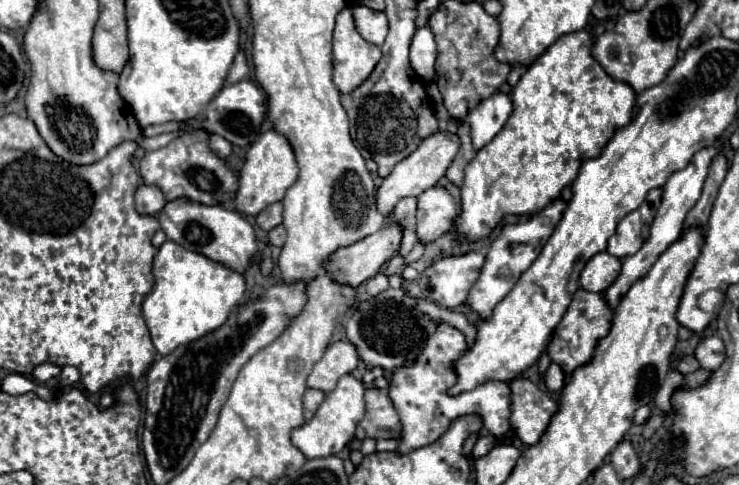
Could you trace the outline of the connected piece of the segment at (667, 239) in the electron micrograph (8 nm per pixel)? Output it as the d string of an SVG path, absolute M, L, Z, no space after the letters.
M717 140L711 148L705 148L703 152L697 152L691 160L691 164L687 164L687 168L683 168L683 172L675 172L669 176L667 184L663 186L663 196L661 196L661 206L657 210L657 216L651 224L651 232L649 232L649 238L643 242L643 246L639 248L639 252L635 252L633 256L627 256L623 258L623 268L621 268L621 274L619 278L603 292L603 298L605 302L609 304L611 310L617 308L619 300L627 294L627 290L647 274L647 270L657 262L657 258L667 250L667 246L671 246L683 232L683 222L685 222L685 216L687 212L697 204L699 196L701 196L701 188L703 188L703 182L707 178L707 172L709 172L709 166L711 166L711 160L715 154L719 154L723 150L723 142Z

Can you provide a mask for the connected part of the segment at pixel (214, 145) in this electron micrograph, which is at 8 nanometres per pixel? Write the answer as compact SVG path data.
M209 132L209 148L211 148L217 156L221 156L221 158L229 158L233 146L227 144L227 140L223 140L223 136Z

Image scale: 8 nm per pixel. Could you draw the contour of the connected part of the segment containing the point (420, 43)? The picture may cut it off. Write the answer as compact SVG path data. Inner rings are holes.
M429 26L415 30L409 50L411 50L411 66L415 68L417 76L421 76L423 80L435 80L433 62L437 56L437 46L433 42L433 32L429 30Z

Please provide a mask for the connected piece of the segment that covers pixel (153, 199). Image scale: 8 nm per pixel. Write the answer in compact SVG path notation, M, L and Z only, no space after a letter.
M139 186L137 194L135 194L135 204L137 204L137 212L145 214L145 216L153 216L157 218L165 206L165 196L159 192L159 188L155 186Z

